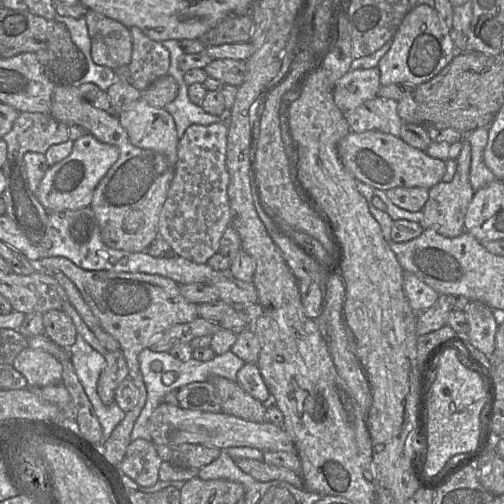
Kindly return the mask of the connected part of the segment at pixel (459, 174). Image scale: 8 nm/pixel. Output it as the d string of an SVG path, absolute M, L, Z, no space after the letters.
M463 139L462 150L457 158L457 170L451 182L440 182L429 190L428 200L422 210L424 229L432 229L438 234L453 238L465 232L465 216L468 206L474 196L470 184L471 145Z

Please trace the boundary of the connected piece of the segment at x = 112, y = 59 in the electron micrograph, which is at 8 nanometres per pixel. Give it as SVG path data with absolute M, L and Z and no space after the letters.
M88 9L85 15L93 61L115 70L128 65L132 56L132 37L122 23Z

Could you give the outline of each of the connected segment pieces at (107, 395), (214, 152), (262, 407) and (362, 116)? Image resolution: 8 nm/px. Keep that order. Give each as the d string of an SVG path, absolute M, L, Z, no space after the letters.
M121 349L107 351L104 356L106 366L101 372L97 393L105 405L114 402L114 394L118 385L128 377L128 367Z
M226 122L207 126L191 125L179 140L174 178L163 205L158 233L175 255L203 264L218 252L220 239L231 224L227 195L229 174L226 168Z
M212 376L207 381L217 389L223 413L249 422L267 421L266 405L249 395L237 382L221 376Z
M379 96L344 113L350 130L356 133L376 130L400 137L404 124L398 114L398 101Z

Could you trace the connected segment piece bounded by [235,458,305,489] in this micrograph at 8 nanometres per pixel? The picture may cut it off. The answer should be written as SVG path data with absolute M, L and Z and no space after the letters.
M242 458L235 460L236 465L245 473L260 482L280 480L287 482L296 488L304 488L302 476L294 471L280 466L268 465L263 460Z

